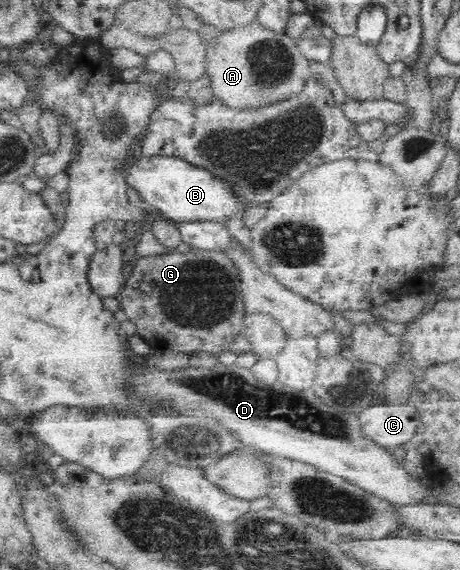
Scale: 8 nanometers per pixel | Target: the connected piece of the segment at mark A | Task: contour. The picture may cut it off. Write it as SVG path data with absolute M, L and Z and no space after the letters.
M257 19L247 26L222 31L207 49L207 72L212 80L213 97L222 99L229 107L263 106L263 102L277 103L299 95L304 83L312 76L310 61L301 54L296 41L287 33L276 33L265 28Z

